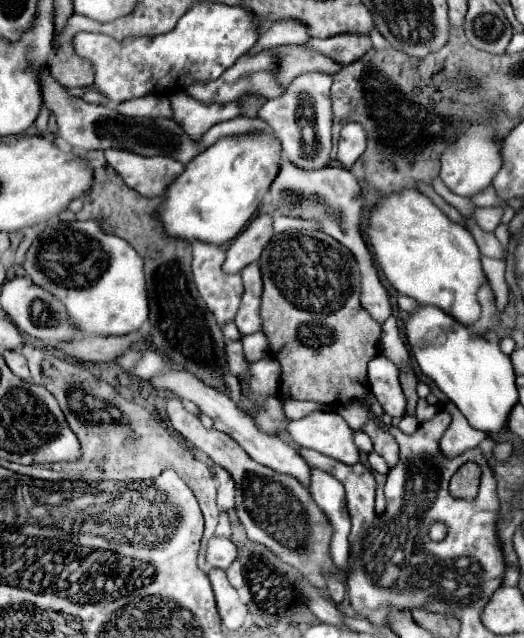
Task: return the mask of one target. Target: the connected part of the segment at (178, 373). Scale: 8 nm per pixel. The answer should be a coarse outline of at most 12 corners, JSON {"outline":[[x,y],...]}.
{"outline":[[184,370],[152,378],[154,388],[192,400],[252,460],[310,486],[294,446],[256,428],[228,394]]}

